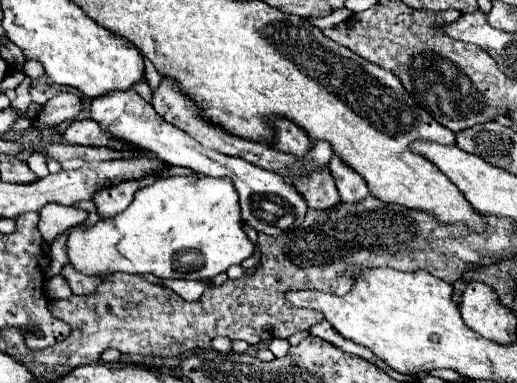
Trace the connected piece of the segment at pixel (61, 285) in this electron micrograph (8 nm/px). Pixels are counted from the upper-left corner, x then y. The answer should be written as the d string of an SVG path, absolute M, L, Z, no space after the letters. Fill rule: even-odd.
M55 276L45 284L45 296L47 296L47 300L69 298L71 296L71 288L69 288L67 280L63 280L63 276Z

